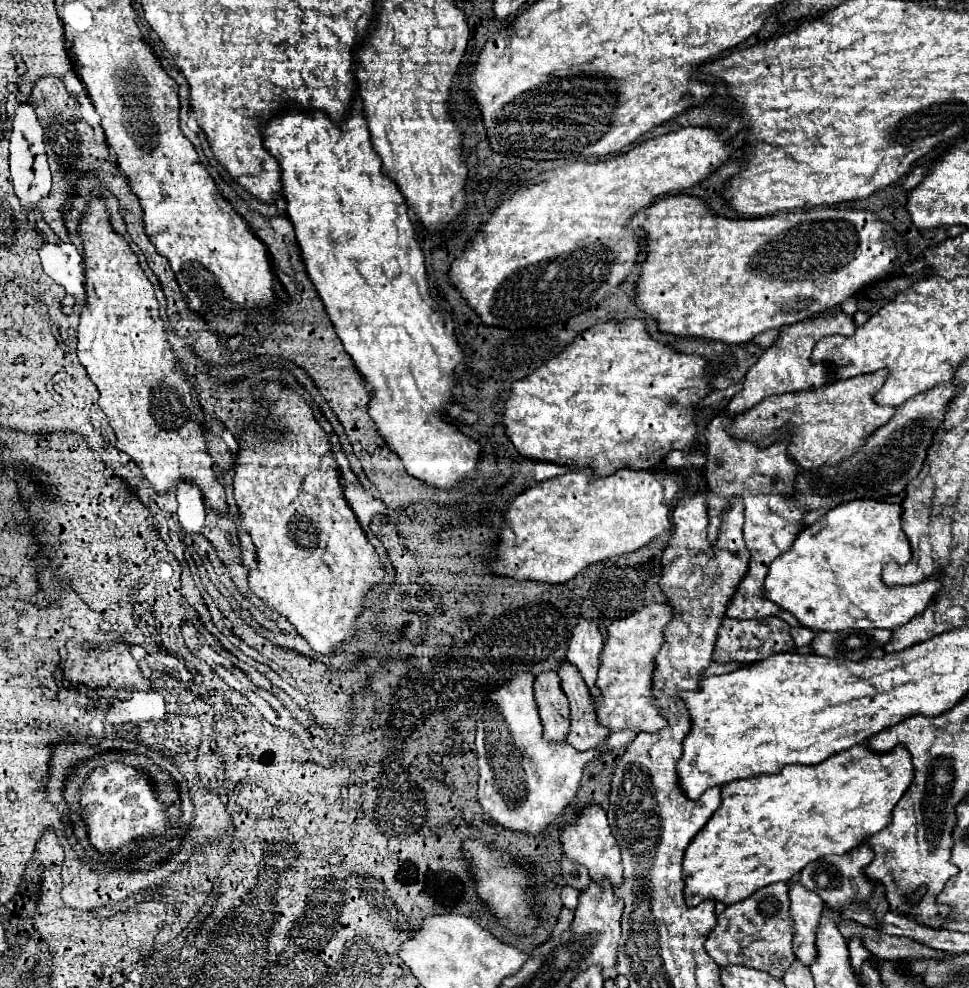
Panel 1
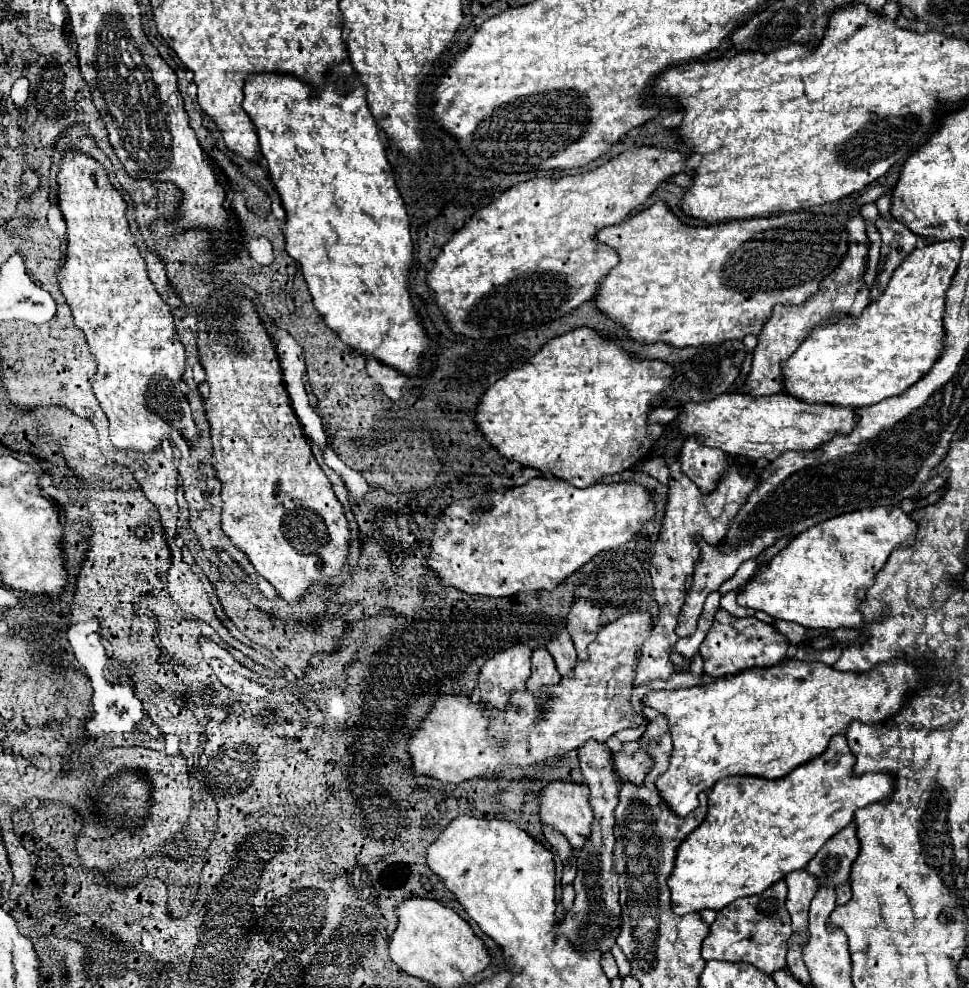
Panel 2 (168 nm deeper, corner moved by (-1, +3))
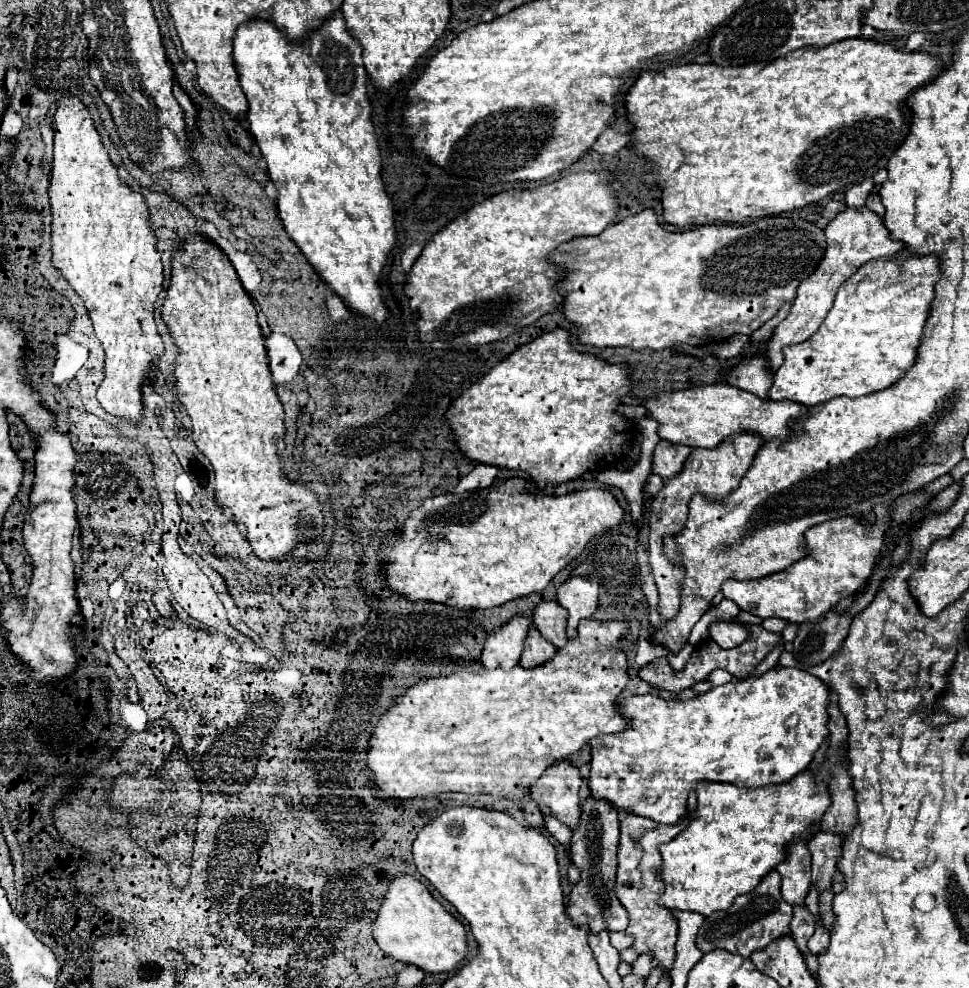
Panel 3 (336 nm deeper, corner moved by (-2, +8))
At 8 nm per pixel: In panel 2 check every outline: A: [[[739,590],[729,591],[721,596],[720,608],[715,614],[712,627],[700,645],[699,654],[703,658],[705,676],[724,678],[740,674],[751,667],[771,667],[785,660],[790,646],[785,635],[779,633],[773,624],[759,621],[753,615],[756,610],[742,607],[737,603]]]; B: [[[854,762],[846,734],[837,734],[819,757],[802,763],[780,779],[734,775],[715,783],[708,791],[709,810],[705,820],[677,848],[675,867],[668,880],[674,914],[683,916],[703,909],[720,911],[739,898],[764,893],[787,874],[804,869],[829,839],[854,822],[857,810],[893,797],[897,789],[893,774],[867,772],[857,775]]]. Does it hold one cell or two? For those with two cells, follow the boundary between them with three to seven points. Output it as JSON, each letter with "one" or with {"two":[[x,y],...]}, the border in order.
{"A":{"two":[[720,608],[724,608],[735,616],[753,617]]},"B":"one"}

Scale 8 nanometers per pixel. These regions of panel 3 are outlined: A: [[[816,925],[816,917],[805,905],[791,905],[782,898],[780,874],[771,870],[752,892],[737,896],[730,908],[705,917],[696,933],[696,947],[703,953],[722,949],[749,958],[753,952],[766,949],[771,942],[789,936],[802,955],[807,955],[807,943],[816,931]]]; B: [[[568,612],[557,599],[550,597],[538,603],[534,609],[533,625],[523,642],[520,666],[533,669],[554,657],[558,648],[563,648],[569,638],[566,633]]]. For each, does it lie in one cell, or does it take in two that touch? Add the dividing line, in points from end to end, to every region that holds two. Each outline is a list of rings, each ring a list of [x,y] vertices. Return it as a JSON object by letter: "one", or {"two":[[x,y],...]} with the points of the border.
{"A":{"two":[[793,905],[792,917],[788,924],[788,935]]},"B":{"two":[[532,625],[545,637],[556,649]]}}

